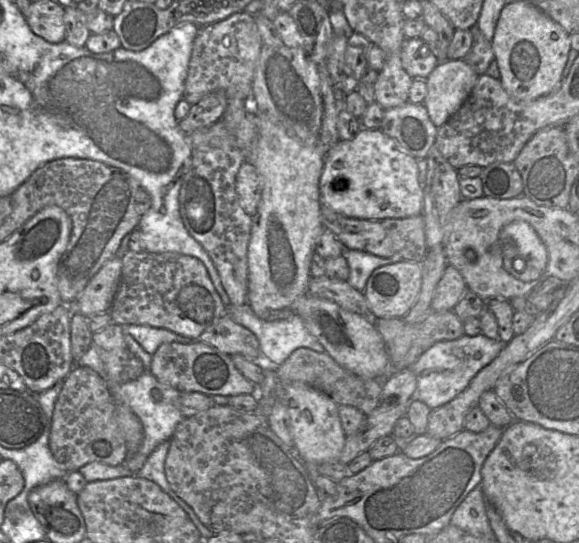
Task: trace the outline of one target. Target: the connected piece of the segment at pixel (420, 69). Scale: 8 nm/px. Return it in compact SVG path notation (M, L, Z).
M421 38L405 39L401 49L401 61L412 79L426 79L439 61Z

